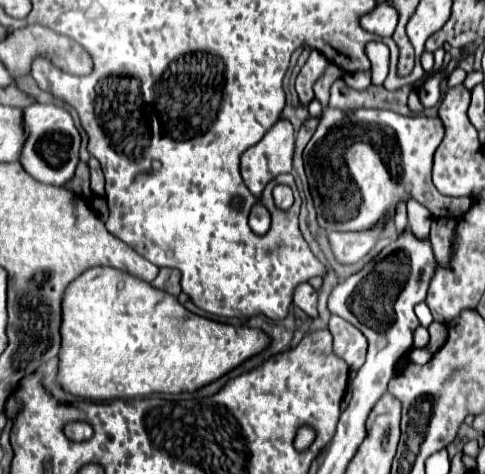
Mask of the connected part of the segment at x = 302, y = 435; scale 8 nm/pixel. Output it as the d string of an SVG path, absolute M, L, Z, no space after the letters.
M300 428L298 436L294 440L294 446L296 446L296 450L306 450L312 444L312 440L314 440L314 430L312 428Z

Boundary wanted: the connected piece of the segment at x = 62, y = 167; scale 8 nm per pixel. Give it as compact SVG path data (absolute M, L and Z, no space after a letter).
M32 104L24 108L24 126L28 130L28 140L20 158L24 170L28 170L28 174L32 174L40 182L56 186L66 184L74 176L76 164L80 162L80 134L70 112L56 104Z

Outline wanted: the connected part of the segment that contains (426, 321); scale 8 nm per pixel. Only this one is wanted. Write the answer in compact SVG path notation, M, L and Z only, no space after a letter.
M420 302L420 304L415 307L414 311L421 326L427 328L433 322L432 312L430 312L430 308L428 308L424 302Z

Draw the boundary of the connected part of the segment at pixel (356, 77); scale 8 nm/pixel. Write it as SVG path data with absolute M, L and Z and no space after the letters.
M356 72L356 74L344 74L344 80L348 86L352 86L354 90L366 90L372 84L372 72Z

